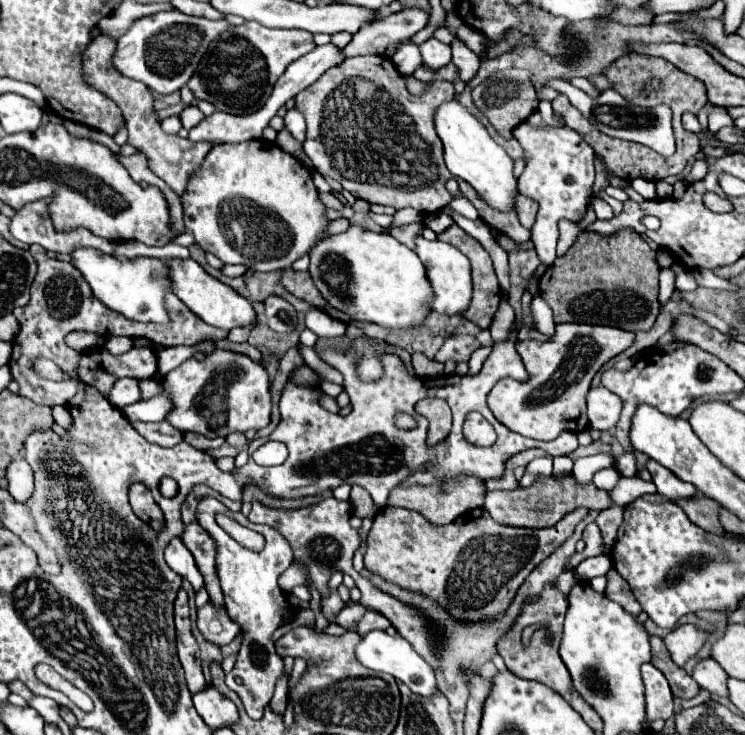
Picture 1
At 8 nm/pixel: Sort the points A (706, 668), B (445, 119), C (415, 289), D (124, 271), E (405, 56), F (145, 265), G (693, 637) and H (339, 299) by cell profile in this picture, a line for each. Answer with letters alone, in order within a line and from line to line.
A
B
C H
D F
E
G

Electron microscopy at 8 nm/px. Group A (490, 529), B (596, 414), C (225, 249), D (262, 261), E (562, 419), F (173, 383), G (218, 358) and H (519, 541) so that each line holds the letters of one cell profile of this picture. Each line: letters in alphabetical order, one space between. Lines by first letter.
A H
B
C D
E
F G

